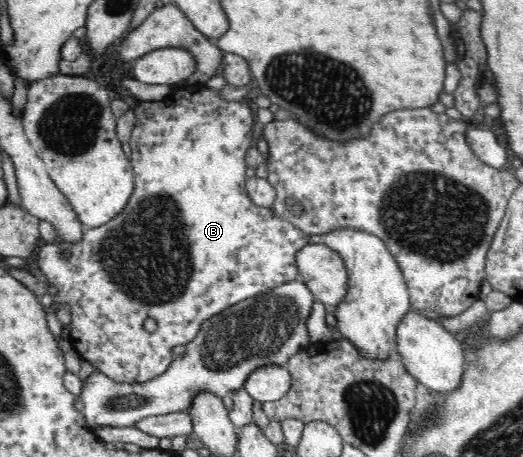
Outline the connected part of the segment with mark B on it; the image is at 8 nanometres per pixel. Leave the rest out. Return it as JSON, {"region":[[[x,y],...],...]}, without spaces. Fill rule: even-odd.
{"region":[[[206,86],[206,93],[188,93],[188,99],[182,95],[168,93],[164,99],[144,100],[144,103],[140,103],[134,113],[138,117],[138,125],[131,128],[129,147],[132,147],[130,161],[132,161],[135,185],[124,211],[120,211],[118,215],[114,215],[114,219],[110,219],[108,223],[100,227],[84,228],[82,239],[78,243],[71,244],[59,240],[50,244],[45,243],[38,251],[38,259],[36,259],[38,269],[42,270],[49,284],[58,291],[55,302],[65,303],[70,309],[71,325],[65,334],[73,349],[79,353],[81,358],[90,362],[99,372],[106,374],[113,381],[130,384],[145,383],[164,373],[174,359],[172,349],[176,345],[186,346],[190,339],[194,339],[194,335],[198,335],[199,324],[203,320],[210,319],[212,315],[218,315],[220,311],[224,311],[226,307],[234,303],[240,303],[244,299],[253,299],[288,281],[300,279],[298,266],[294,263],[294,255],[298,253],[300,247],[310,242],[309,236],[302,230],[280,218],[270,207],[258,207],[248,195],[248,190],[245,188],[248,167],[246,155],[252,145],[252,135],[254,135],[254,115],[252,115],[252,110],[248,109],[246,101],[242,103],[220,101],[216,90],[210,91]],[[64,252],[69,252],[69,258],[62,256]],[[146,319],[156,320],[155,333],[147,333],[143,328],[143,321]]]}

